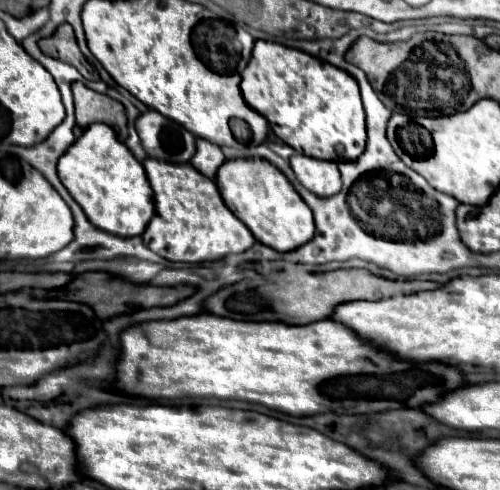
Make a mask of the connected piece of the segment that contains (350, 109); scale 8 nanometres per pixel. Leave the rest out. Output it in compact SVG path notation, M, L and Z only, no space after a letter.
M257 40L251 62L241 74L241 92L245 102L267 118L271 130L293 150L305 154L309 158L321 158L329 162L357 160L365 150L365 112L359 96L357 80L329 62L315 58L311 54L303 54L297 48L287 48L283 44Z

